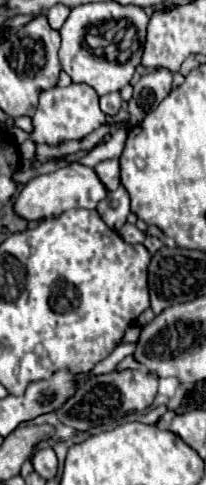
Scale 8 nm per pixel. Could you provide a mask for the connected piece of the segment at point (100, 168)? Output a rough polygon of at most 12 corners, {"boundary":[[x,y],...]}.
{"boundary":[[104,160],[94,166],[106,190],[120,186],[118,160]]}

